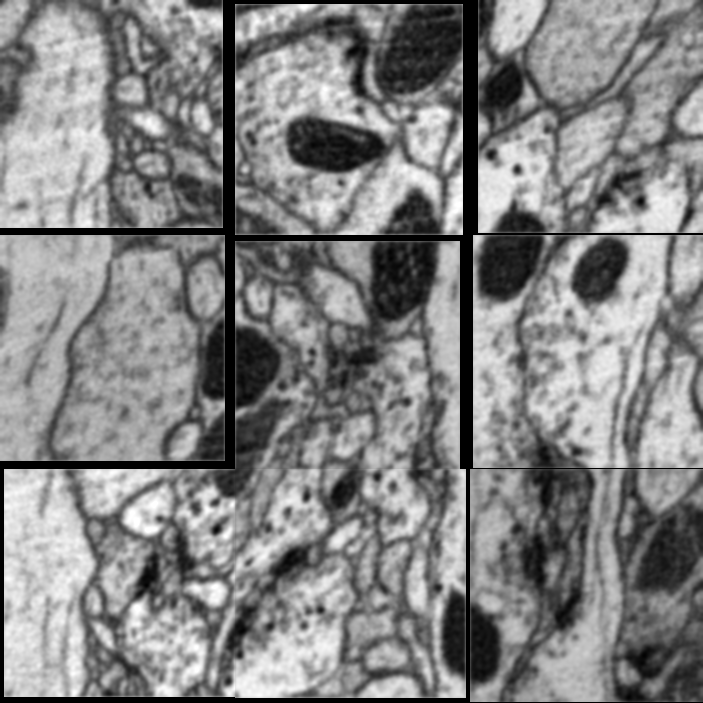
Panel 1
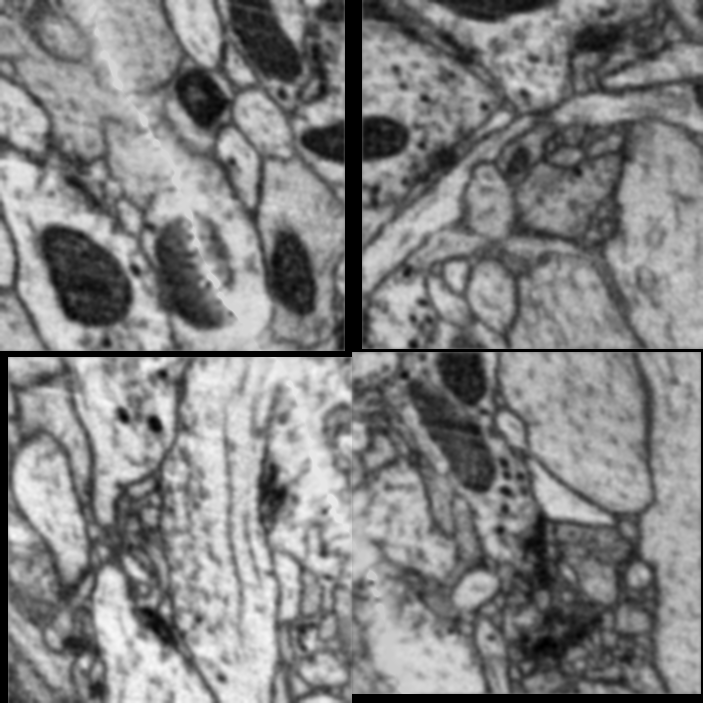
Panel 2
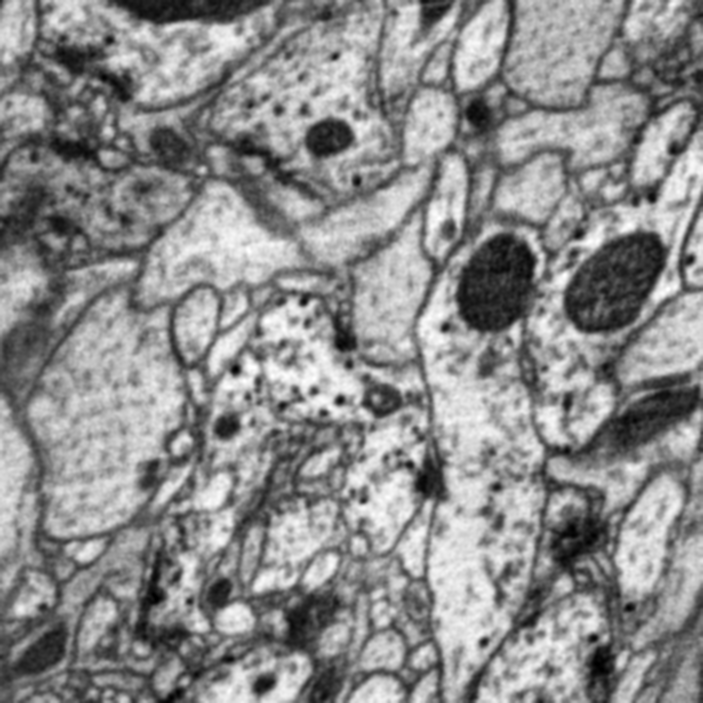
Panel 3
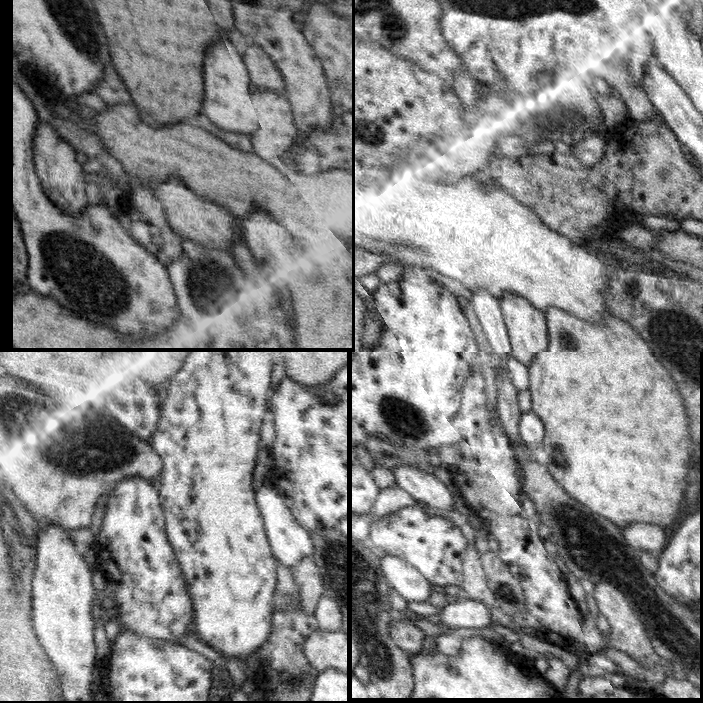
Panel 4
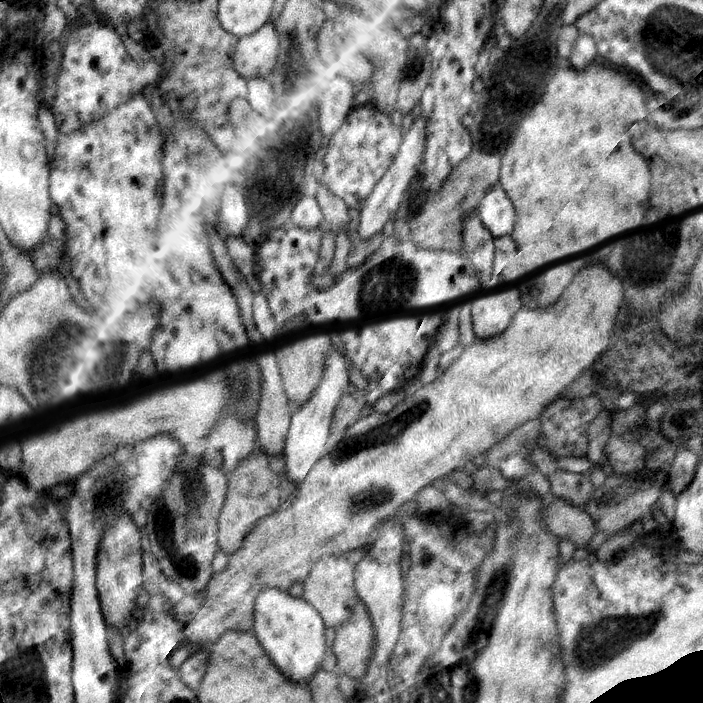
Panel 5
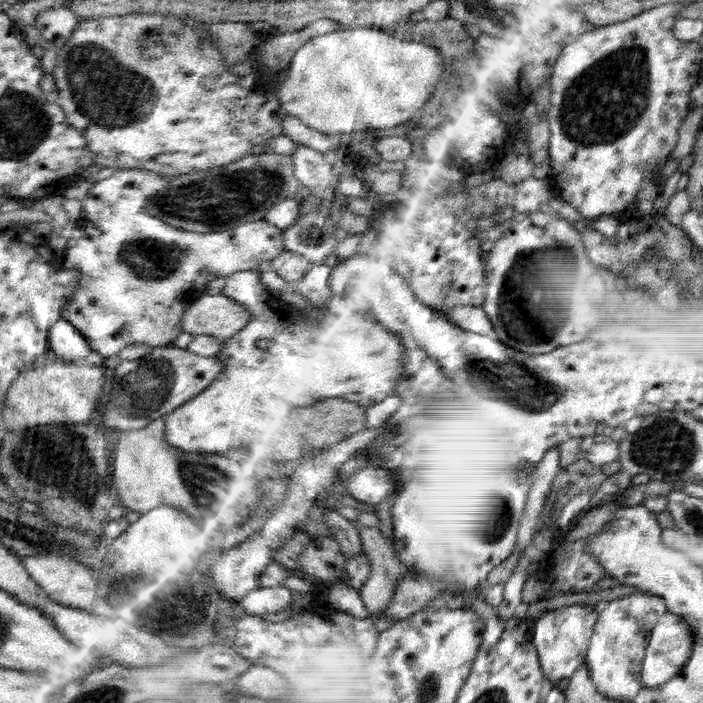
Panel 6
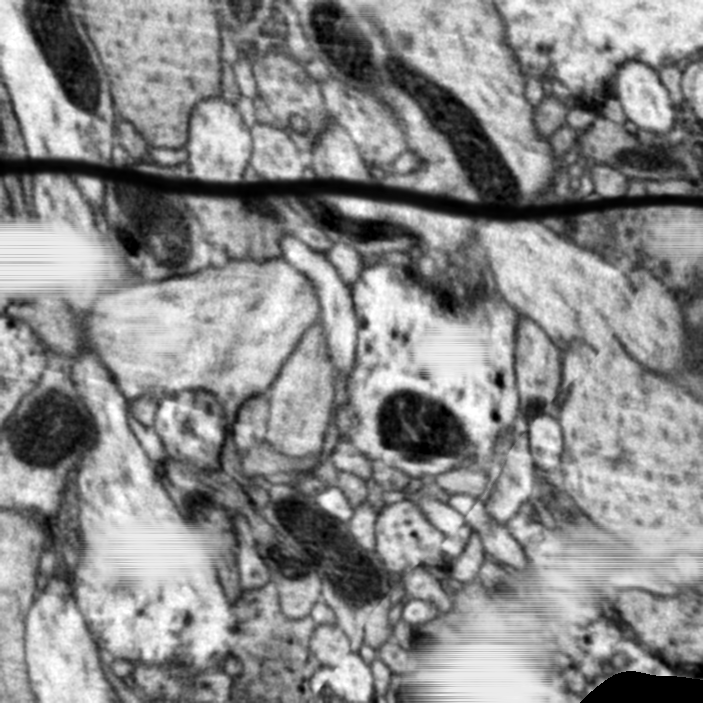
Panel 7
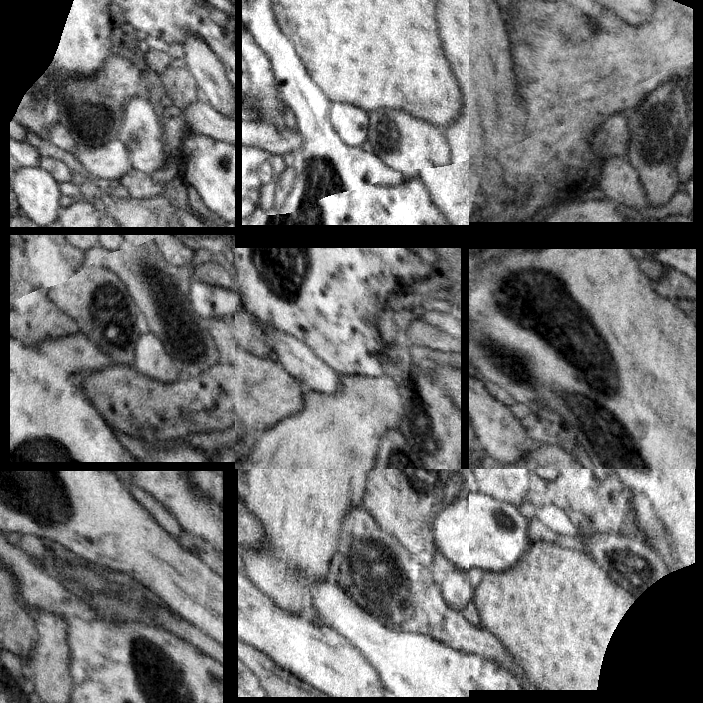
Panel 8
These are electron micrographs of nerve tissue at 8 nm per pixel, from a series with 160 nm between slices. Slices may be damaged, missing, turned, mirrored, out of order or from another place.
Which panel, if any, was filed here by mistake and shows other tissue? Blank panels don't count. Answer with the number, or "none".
6

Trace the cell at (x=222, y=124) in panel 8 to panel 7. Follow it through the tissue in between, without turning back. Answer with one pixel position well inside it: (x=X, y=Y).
(x=515, y=484)

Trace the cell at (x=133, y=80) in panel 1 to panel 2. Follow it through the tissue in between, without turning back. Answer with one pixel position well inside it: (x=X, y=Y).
(x=679, y=61)

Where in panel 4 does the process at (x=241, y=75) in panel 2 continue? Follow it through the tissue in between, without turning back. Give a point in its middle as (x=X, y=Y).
(x=264, y=71)

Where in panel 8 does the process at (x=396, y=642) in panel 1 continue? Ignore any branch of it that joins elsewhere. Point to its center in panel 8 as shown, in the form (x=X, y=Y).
(x=81, y=219)

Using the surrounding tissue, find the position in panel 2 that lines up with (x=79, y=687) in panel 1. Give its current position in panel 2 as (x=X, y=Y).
(x=642, y=661)

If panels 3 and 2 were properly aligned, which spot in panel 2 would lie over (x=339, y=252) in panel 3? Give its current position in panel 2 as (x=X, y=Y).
(x=366, y=236)

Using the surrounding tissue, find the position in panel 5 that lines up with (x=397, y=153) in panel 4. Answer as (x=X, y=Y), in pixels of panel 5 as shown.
(x=442, y=524)

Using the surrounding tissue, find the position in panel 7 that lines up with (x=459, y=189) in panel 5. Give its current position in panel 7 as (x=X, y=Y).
(x=515, y=472)

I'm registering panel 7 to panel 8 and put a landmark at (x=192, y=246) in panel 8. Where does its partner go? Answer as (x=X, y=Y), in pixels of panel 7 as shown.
(x=371, y=523)

